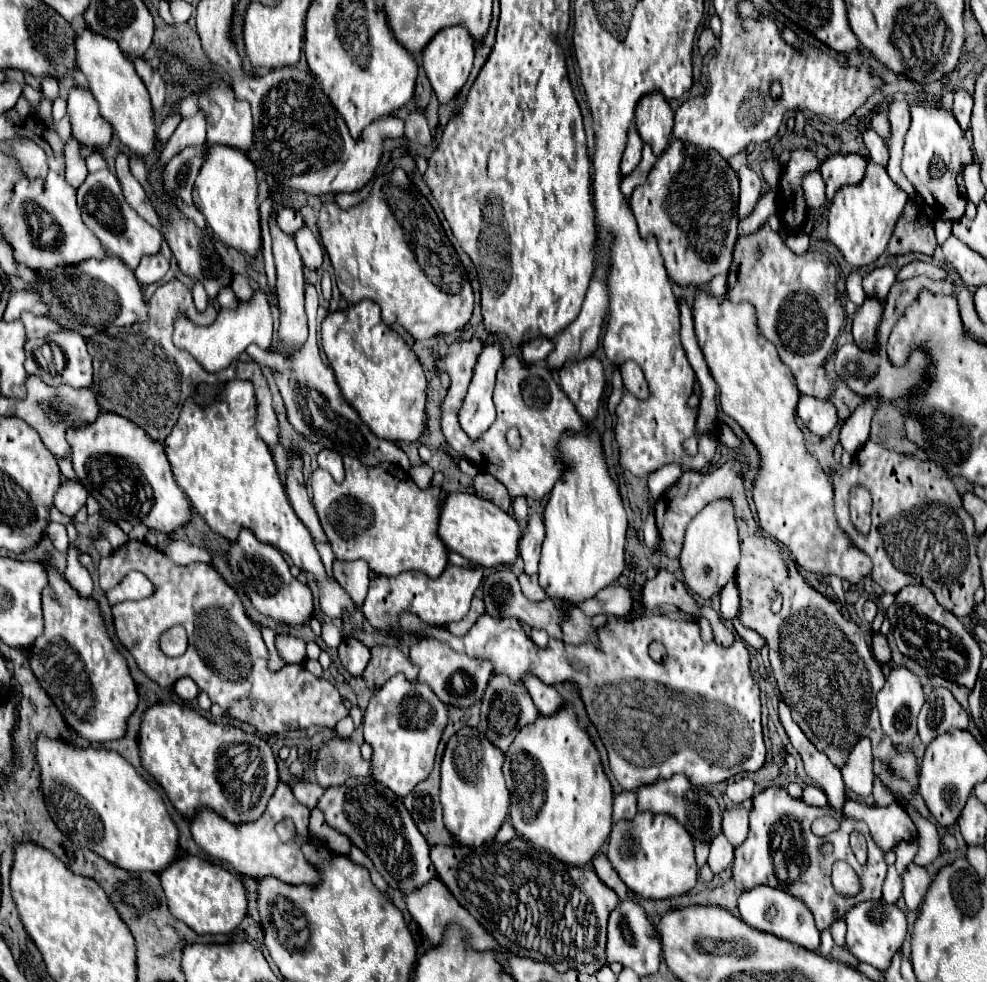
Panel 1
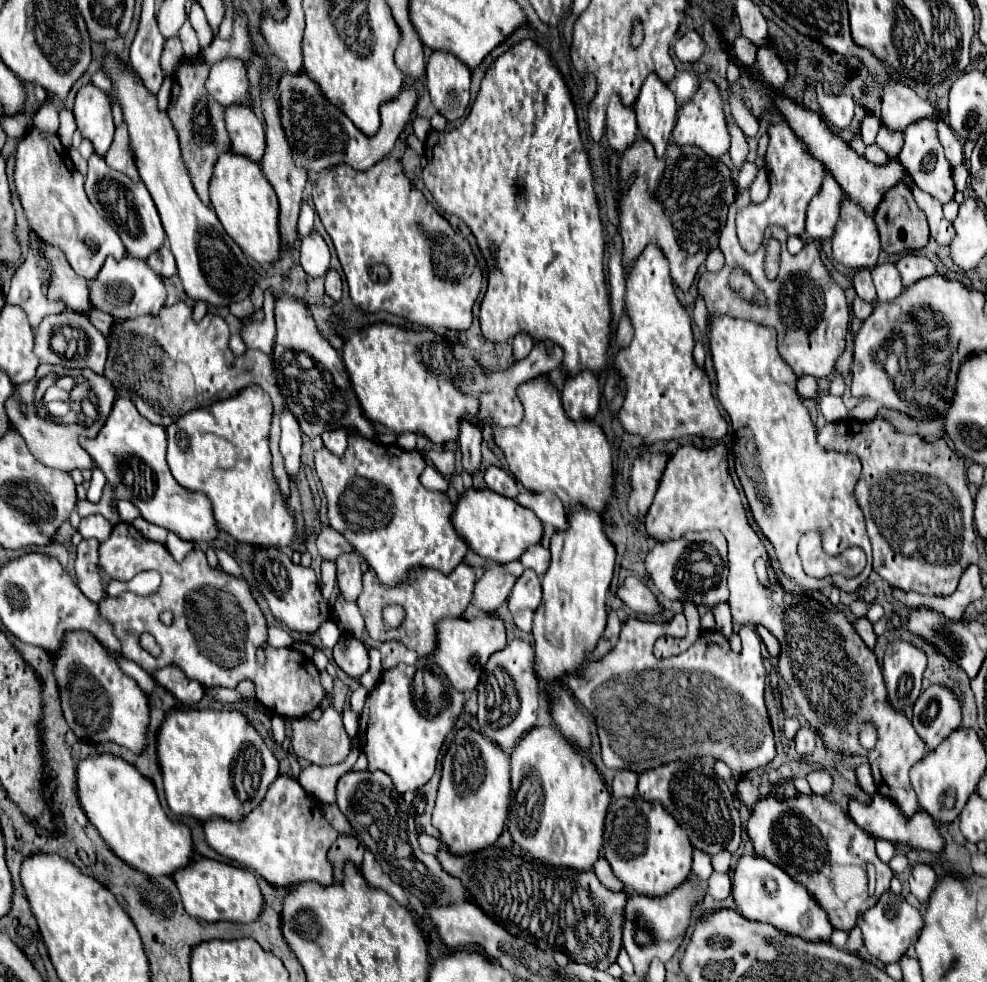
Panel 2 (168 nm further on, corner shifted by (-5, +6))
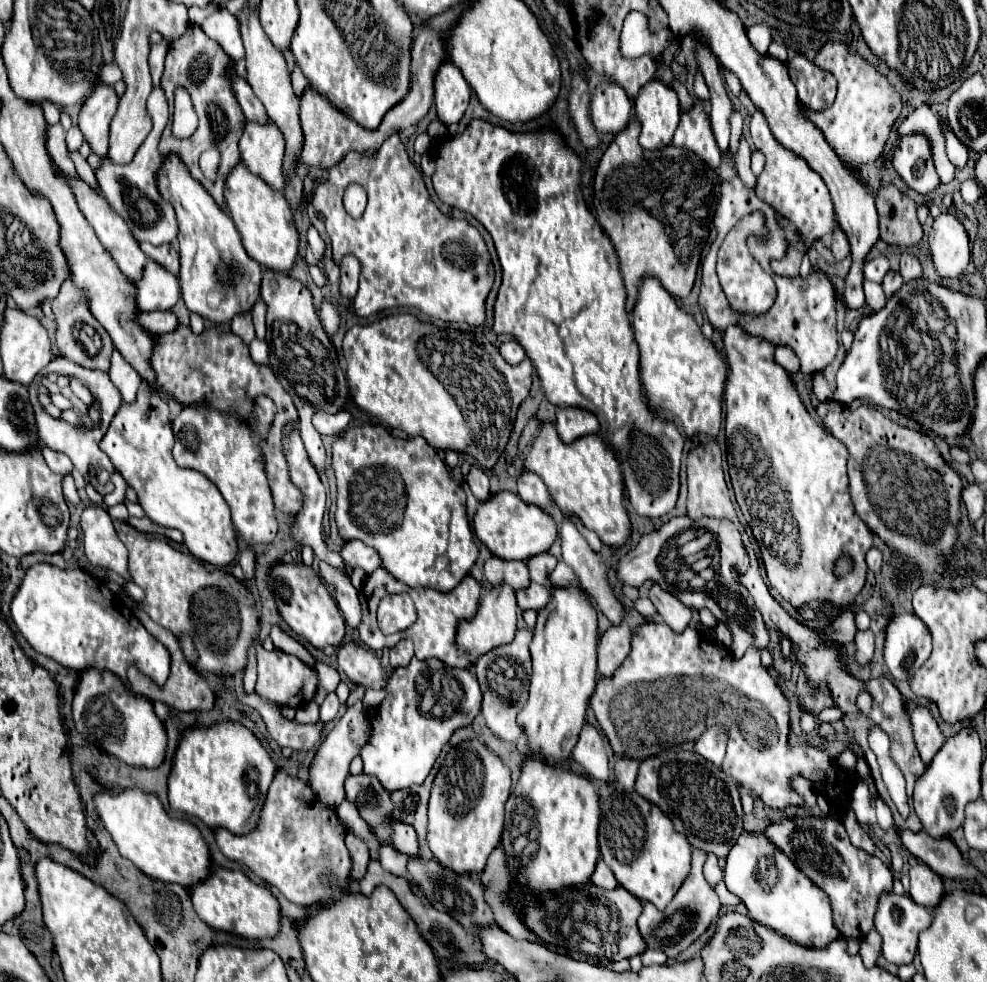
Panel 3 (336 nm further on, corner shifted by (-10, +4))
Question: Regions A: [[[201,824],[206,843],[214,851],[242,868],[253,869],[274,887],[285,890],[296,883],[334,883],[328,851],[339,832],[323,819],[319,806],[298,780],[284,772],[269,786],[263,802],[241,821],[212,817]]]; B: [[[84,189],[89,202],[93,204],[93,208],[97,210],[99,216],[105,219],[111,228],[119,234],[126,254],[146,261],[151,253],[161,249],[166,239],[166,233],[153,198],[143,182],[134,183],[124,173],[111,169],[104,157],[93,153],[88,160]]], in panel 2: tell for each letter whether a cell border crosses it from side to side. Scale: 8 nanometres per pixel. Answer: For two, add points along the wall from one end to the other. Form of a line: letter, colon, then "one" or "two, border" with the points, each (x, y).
A: one
B: one

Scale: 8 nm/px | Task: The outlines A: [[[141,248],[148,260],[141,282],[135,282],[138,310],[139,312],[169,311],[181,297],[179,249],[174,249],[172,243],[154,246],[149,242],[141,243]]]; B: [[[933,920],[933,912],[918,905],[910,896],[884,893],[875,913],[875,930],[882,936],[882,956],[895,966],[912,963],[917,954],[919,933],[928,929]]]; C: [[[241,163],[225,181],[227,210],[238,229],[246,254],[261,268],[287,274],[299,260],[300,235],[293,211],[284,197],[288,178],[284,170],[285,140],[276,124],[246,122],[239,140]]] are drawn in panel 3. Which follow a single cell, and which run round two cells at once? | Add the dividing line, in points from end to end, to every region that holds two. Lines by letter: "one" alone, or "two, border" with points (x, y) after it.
A: two, border (148, 259), (154, 260), (178, 276)
B: one
C: two, border (241, 163), (243, 162), (249, 170), (260, 176), (273, 189), (282, 192)

